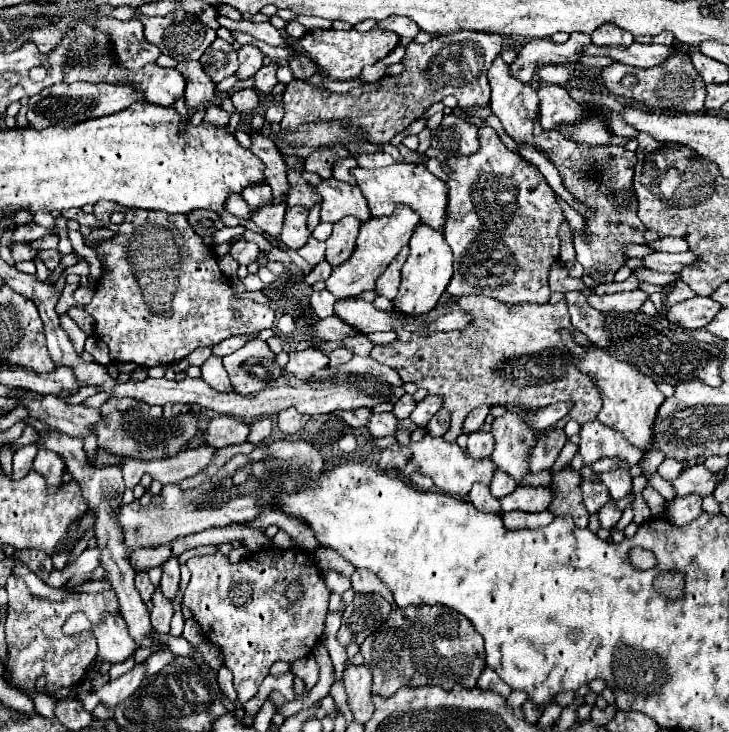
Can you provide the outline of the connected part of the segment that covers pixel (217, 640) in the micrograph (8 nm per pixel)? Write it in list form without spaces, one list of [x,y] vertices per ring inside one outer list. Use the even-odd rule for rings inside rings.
[[[264,548],[256,554],[246,556],[242,562],[232,564],[224,554],[210,554],[210,556],[196,556],[186,562],[190,568],[190,584],[184,592],[182,604],[194,612],[194,620],[202,626],[202,634],[208,642],[222,648],[224,664],[234,674],[234,690],[238,700],[244,704],[258,692],[258,686],[268,676],[268,670],[274,662],[282,660],[286,664],[296,662],[312,652],[324,632],[324,618],[328,612],[328,598],[330,590],[326,588],[318,564],[310,552],[300,548],[280,550],[280,548]],[[300,580],[304,594],[298,602],[290,602],[286,598],[286,588],[290,582]]]

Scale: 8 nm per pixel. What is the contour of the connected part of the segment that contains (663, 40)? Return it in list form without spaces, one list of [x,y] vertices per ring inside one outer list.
[[[660,32],[656,36],[636,36],[636,42],[640,42],[640,44],[664,44],[664,46],[672,46],[674,44],[674,34],[672,32]]]

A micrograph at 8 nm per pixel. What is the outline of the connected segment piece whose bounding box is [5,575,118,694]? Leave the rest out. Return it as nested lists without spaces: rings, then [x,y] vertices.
[[[11,575],[6,582],[8,594],[6,618],[6,642],[8,642],[8,672],[12,676],[10,684],[18,690],[32,694],[36,692],[34,682],[38,676],[46,676],[48,690],[56,692],[62,686],[76,686],[88,672],[90,662],[96,658],[96,644],[92,632],[80,632],[76,636],[66,636],[62,626],[72,612],[84,612],[90,622],[98,622],[102,612],[116,612],[118,598],[112,590],[98,594],[72,594],[68,600],[52,602],[30,594],[21,577]]]

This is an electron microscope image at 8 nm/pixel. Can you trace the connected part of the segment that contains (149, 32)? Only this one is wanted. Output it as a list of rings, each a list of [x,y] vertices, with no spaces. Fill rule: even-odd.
[[[142,14],[138,18],[144,24],[146,40],[178,62],[200,60],[204,50],[216,40],[216,32],[192,16],[176,20],[172,14],[162,18],[148,18]]]

